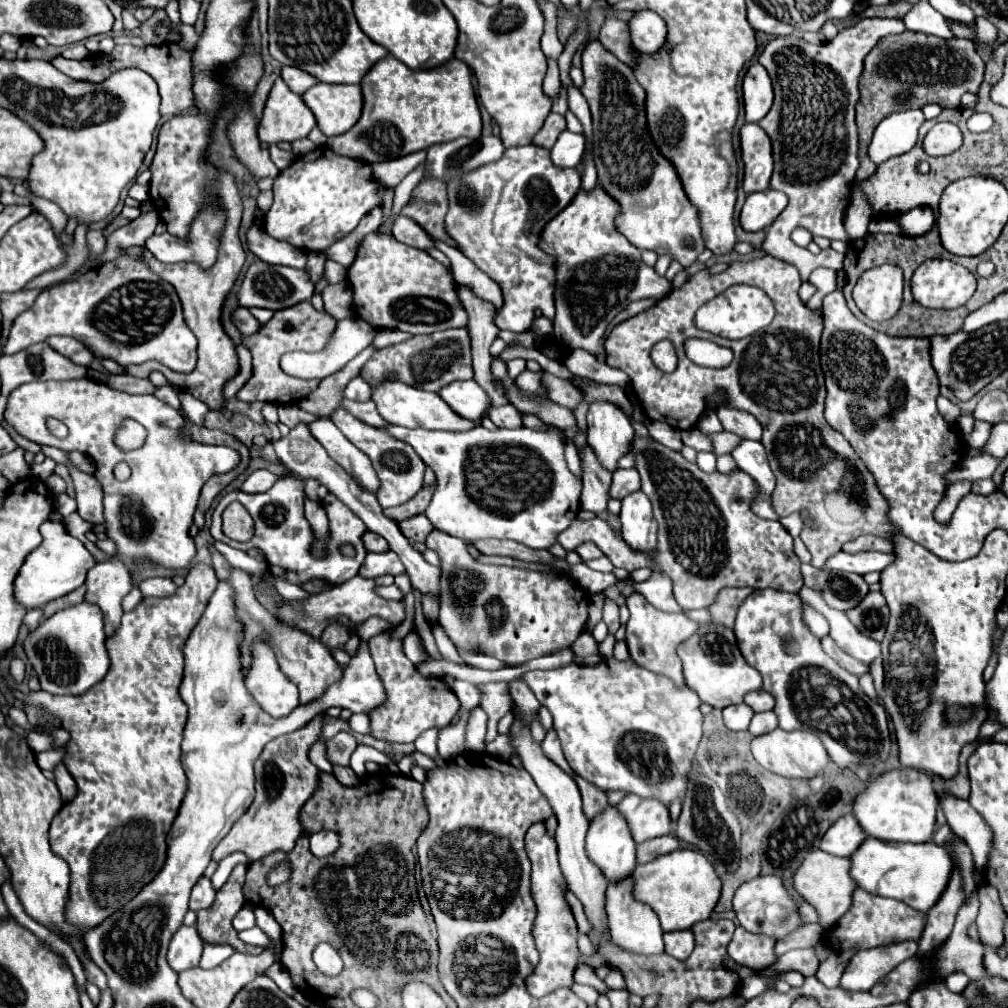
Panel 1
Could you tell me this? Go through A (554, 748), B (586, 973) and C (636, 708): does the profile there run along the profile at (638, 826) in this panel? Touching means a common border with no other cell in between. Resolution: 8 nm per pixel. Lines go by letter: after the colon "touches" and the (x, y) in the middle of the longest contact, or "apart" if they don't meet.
A: apart
B: apart
C: touches (649, 797)

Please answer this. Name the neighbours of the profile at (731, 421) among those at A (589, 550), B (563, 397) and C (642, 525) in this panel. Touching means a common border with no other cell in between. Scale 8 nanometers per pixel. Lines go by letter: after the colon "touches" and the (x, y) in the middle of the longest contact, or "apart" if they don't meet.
A: apart
B: apart
C: apart

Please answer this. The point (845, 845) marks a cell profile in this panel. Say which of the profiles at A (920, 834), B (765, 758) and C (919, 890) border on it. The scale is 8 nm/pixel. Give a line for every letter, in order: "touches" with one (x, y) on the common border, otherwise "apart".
A: touches (859, 824)
B: apart
C: touches (859, 846)

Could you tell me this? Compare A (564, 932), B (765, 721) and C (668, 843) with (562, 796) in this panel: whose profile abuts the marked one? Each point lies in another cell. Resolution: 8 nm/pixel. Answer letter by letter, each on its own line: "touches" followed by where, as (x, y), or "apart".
A: touches (558, 862)
B: apart
C: apart

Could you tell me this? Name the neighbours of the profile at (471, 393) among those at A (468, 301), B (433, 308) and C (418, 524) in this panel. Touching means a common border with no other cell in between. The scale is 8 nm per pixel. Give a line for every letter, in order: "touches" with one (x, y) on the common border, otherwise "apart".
A: touches (484, 390)
B: apart
C: apart

